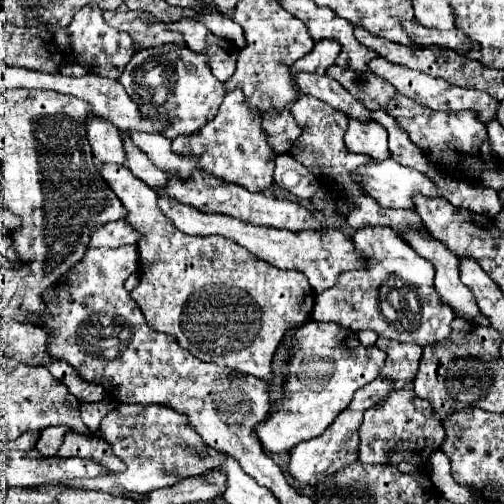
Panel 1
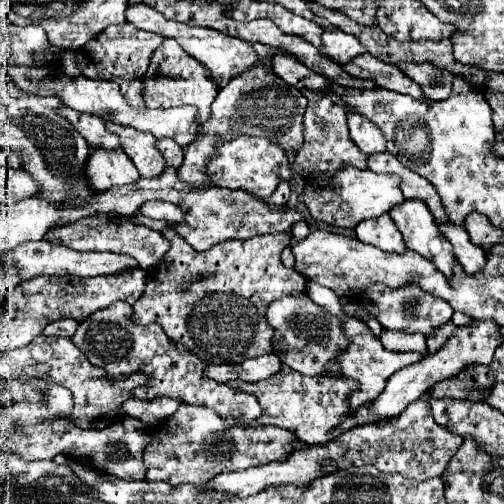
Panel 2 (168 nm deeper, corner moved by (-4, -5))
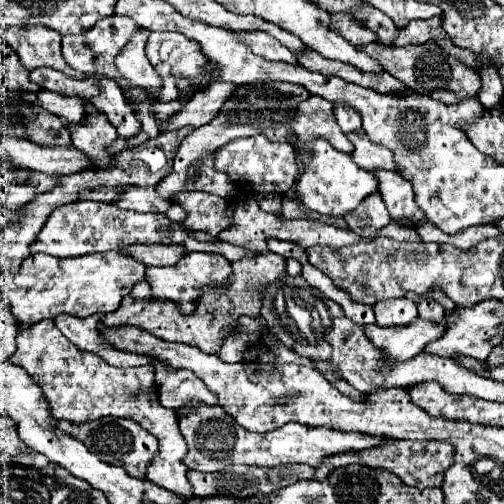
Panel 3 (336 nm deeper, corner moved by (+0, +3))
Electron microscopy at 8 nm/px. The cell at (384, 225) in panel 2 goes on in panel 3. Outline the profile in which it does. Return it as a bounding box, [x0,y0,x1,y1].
[344,192,392,238]

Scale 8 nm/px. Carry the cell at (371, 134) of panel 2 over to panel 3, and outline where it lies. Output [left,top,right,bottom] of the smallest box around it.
[334,104,362,134]

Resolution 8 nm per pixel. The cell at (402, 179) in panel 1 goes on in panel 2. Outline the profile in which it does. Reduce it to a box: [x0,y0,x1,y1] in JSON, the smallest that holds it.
[304,166,404,228]

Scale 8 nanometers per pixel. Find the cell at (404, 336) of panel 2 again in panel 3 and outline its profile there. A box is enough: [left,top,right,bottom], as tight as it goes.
[374,298,418,326]

